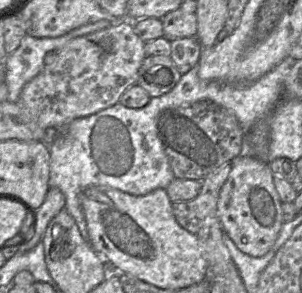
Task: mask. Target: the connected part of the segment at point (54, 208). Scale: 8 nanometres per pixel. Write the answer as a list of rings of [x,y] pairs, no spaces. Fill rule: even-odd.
[[[50,188],[43,204],[35,210],[34,229],[31,238],[26,243],[19,243],[19,252],[23,254],[42,241],[50,221],[66,206],[64,194],[58,188]]]

